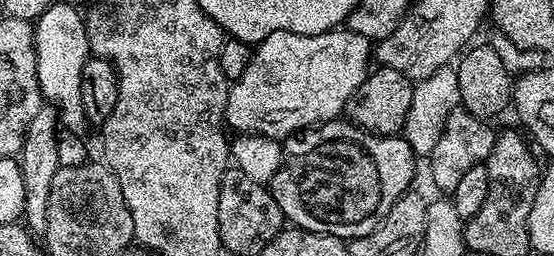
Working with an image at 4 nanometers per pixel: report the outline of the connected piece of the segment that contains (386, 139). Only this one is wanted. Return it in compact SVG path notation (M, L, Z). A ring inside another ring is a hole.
M330 120L330 130L334 130L334 138L338 138L338 142L334 142L334 146L322 146L322 150L314 150L314 154L306 154L306 158L298 158L298 162L290 162L290 166L282 166L274 171L274 176L268 183L268 189L276 200L276 204L280 204L283 219L290 221L291 218L294 221L291 223L297 229L311 230L317 234L330 234L333 238L341 238L343 240L359 238L367 235L368 232L372 232L376 224L380 222L378 218L366 218L366 186L370 186L370 198L374 198L374 202L378 202L378 214L386 216L388 210L392 208L392 204L399 199L400 195L407 193L411 187L409 185L412 181L415 181L416 174L410 171L410 164L418 164L418 160L413 149L406 150L409 144L406 142L405 137L400 136L398 141L394 142L394 135L367 134L346 120ZM366 146L374 146L374 158L370 158L370 162L366 162ZM366 170L374 170L374 182L366 182Z

